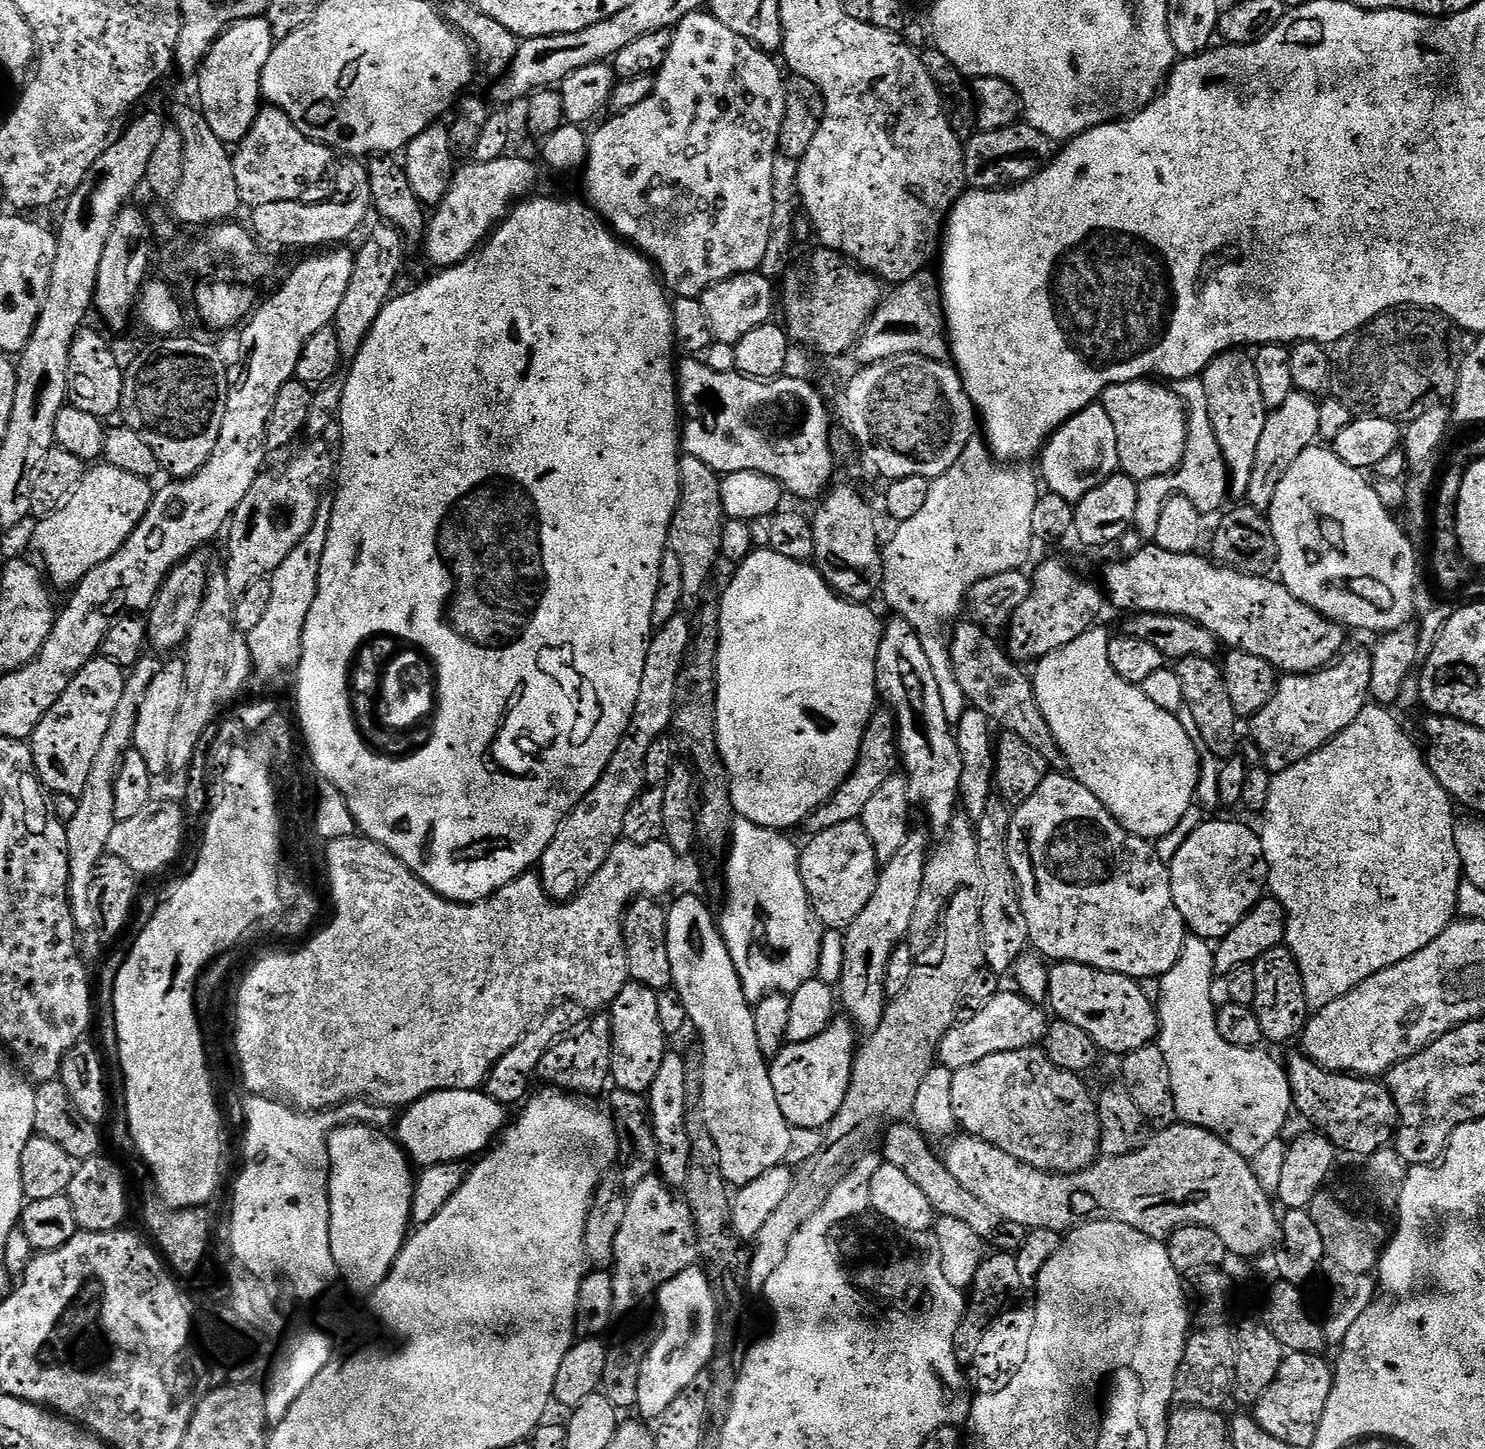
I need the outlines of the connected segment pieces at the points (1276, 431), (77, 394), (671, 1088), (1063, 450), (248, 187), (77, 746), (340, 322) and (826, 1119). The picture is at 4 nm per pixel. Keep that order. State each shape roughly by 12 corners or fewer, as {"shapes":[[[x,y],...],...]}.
{"shapes":[[[1292,391],[1271,409],[1247,503],[1267,513],[1278,482],[1318,440],[1319,403]],[[91,326],[74,338],[68,404],[109,418],[121,411],[125,369]],[[669,1051],[647,1093],[658,1175],[690,1174],[688,1068]],[[1103,403],[1057,428],[1039,453],[1047,491],[1073,502],[1117,475]],[[282,109],[235,149],[241,205],[300,200],[332,164]],[[101,654],[31,734],[49,793],[78,798],[122,699]],[[376,222],[334,321],[356,359],[404,268],[406,237]],[[844,1014],[769,1063],[783,1117],[821,1131],[845,1102],[858,1051]]]}

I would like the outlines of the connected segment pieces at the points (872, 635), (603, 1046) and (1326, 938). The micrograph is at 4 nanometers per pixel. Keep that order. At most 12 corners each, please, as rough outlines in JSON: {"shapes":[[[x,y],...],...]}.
{"shapes":[[[764,546],[718,600],[718,746],[803,825],[860,759],[878,624]],[[612,1017],[556,1041],[539,1079],[596,1098],[612,1075]],[[1387,707],[1259,829],[1309,1009],[1454,920],[1454,801]]]}

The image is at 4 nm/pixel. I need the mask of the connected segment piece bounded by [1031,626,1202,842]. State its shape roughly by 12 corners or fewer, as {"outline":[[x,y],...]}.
{"outline":[[1089,628],[1035,661],[1071,775],[1156,842],[1194,807],[1177,713],[1114,674]]}

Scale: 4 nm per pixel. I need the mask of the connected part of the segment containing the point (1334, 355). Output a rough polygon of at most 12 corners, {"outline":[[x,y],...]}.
{"outline":[[1426,308],[1331,345],[1331,395],[1407,425],[1456,393],[1459,335]]}

